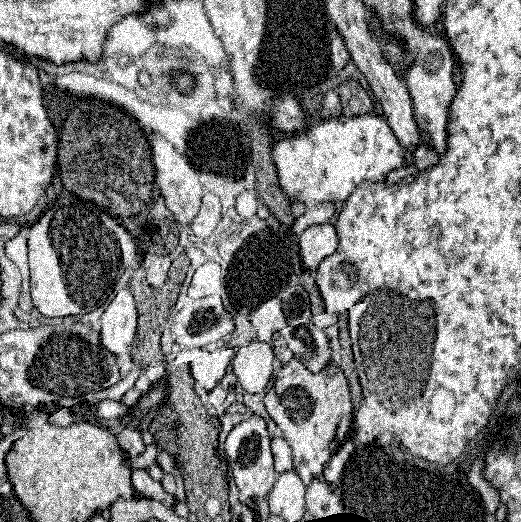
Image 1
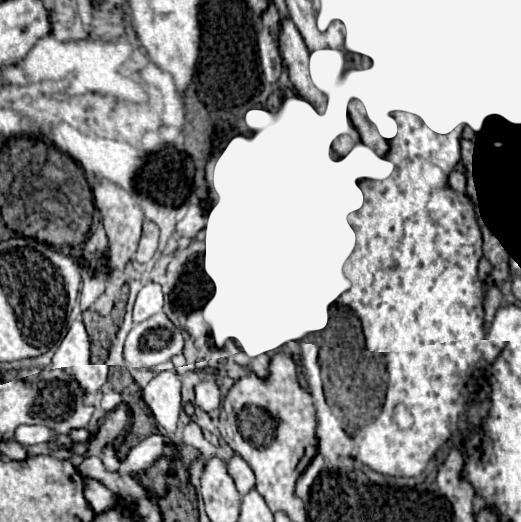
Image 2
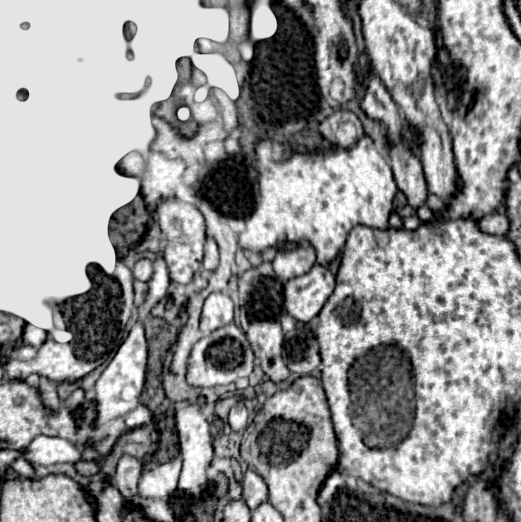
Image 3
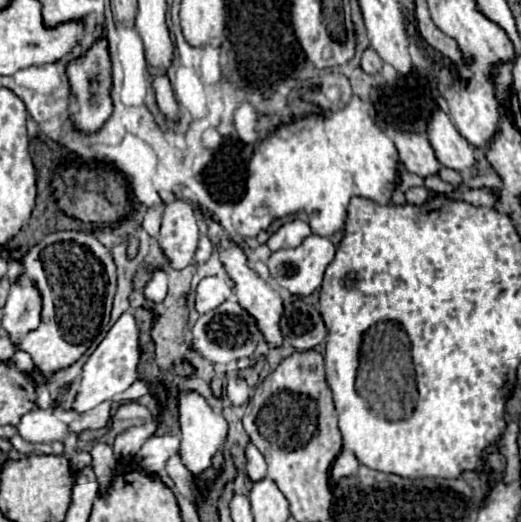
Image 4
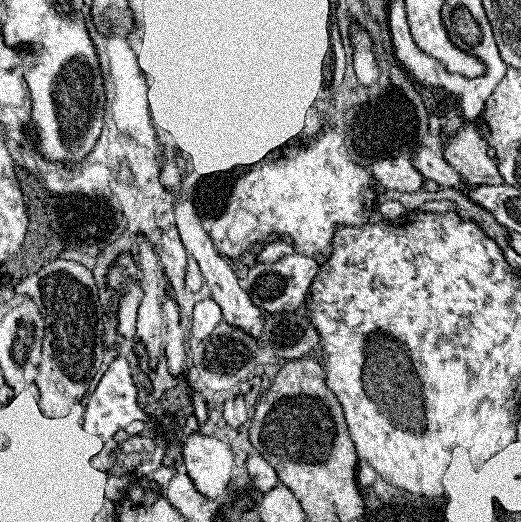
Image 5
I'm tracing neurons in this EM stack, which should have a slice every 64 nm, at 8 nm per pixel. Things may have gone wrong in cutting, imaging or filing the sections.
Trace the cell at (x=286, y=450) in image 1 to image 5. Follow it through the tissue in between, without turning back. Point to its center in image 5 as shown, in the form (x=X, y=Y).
(x=265, y=478)

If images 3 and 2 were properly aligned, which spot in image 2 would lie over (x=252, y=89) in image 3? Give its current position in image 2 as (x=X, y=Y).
(x=198, y=77)

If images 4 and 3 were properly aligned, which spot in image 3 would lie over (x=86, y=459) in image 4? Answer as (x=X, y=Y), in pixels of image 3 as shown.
(x=91, y=484)

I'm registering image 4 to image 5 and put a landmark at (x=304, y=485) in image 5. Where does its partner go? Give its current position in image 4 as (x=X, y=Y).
(x=287, y=476)

